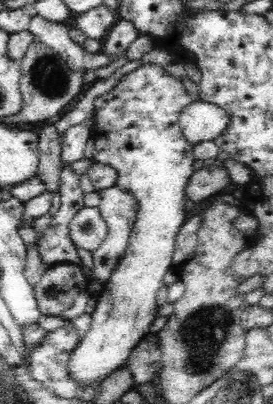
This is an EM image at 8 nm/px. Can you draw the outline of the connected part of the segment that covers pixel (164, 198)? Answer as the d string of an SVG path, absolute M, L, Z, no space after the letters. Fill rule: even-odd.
M143 63L134 71L123 75L113 89L99 95L94 101L97 125L93 133L96 142L93 161L114 167L118 173L116 185L135 196L137 209L126 253L116 271L104 283L103 292L96 297L97 305L91 313L93 319L90 329L81 335L80 343L72 351L68 361L68 372L80 386L99 385L110 372L126 365L132 349L149 332L150 325L158 317L159 305L155 295L162 287L164 274L174 265L174 240L185 222L185 190L194 173L193 163L196 161L193 146L186 142L179 125L181 111L194 98L184 88L181 80L168 75L162 64Z

